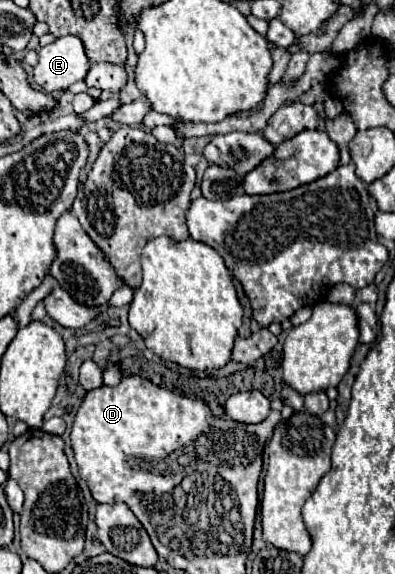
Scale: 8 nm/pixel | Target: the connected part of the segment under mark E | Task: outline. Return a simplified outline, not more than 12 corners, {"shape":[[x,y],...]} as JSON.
{"shape":[[58,37],[32,69],[42,91],[66,91],[90,69],[78,37]]}

